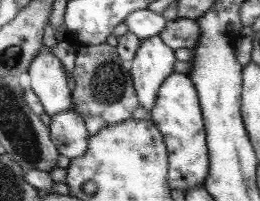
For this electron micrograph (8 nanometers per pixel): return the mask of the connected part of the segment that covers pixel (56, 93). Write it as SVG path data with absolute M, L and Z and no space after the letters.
M45 45L39 48L39 54L33 58L27 73L31 78L30 88L39 97L45 113L52 117L63 110L73 109L68 75L51 48Z

